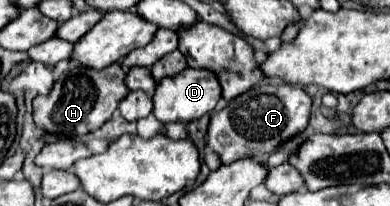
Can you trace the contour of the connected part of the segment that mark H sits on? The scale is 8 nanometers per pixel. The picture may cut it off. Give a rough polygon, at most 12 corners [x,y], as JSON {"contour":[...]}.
{"contour":[[71,64],[33,122],[69,138],[101,128],[125,94],[119,64]]}

